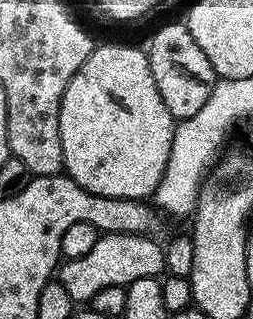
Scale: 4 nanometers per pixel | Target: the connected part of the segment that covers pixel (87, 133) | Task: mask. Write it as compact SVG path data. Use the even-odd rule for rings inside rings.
M97 44L62 95L63 172L94 195L135 201L151 198L166 171L176 124L170 111L166 111L166 103L162 103L162 95L158 95L147 52L132 45Z

